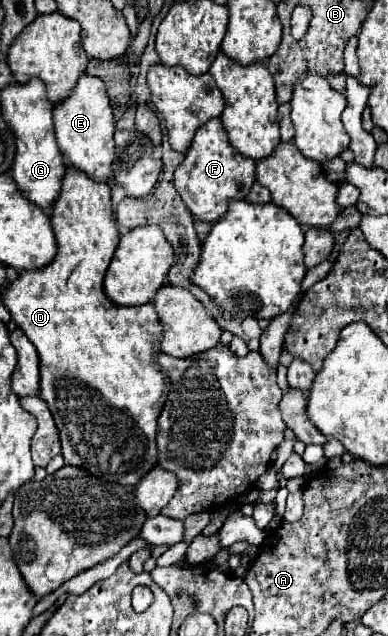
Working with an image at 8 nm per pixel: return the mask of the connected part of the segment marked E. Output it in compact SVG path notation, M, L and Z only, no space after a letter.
M82 75L72 95L54 107L54 127L56 139L62 155L70 161L72 167L86 173L90 179L98 183L112 181L112 161L114 161L114 115L110 107L110 99L106 95L106 87L100 79Z

